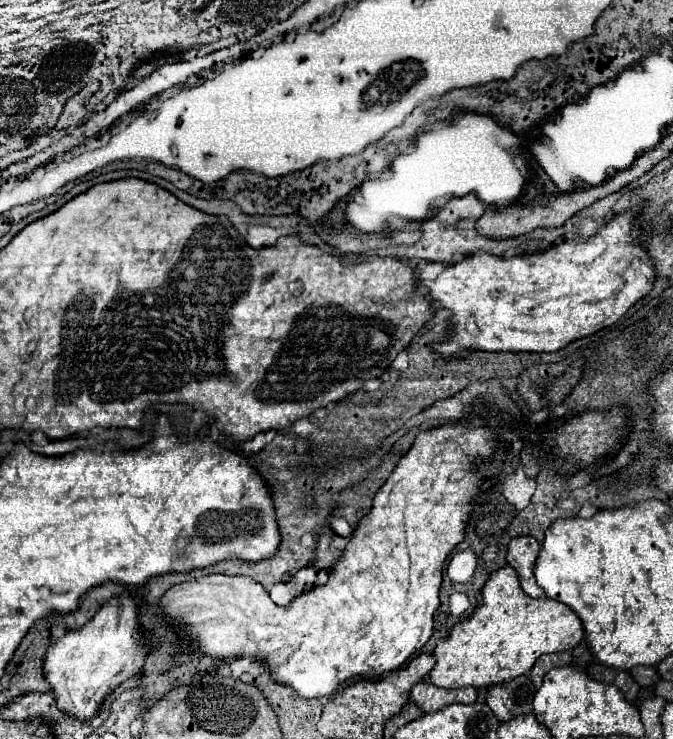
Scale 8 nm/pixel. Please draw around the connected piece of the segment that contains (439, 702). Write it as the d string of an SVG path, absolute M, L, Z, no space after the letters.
M418 682L412 688L410 700L424 712L432 714L436 710L442 710L450 704L472 704L476 702L476 688L458 688L458 690L444 690L436 688L428 682Z

